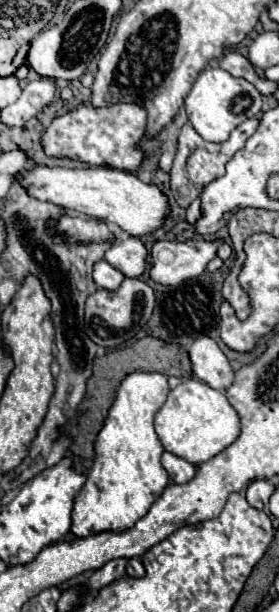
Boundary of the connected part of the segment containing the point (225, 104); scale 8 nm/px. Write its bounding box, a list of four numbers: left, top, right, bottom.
[185,68,261,142]

